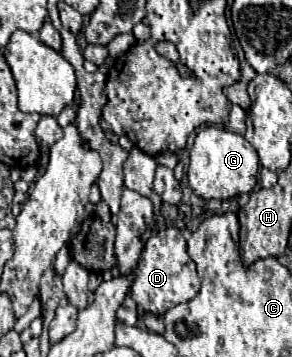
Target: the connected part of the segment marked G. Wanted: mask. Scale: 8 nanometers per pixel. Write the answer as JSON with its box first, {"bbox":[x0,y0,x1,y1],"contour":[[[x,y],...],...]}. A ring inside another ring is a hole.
{"bbox":[187,127,259,199],"contour":[[[205,127],[197,133],[195,143],[191,147],[191,161],[187,169],[189,177],[189,187],[197,197],[203,199],[231,199],[241,193],[253,191],[257,185],[257,171],[259,171],[259,157],[253,145],[245,141],[243,135],[237,135],[227,129],[219,127]]]}

